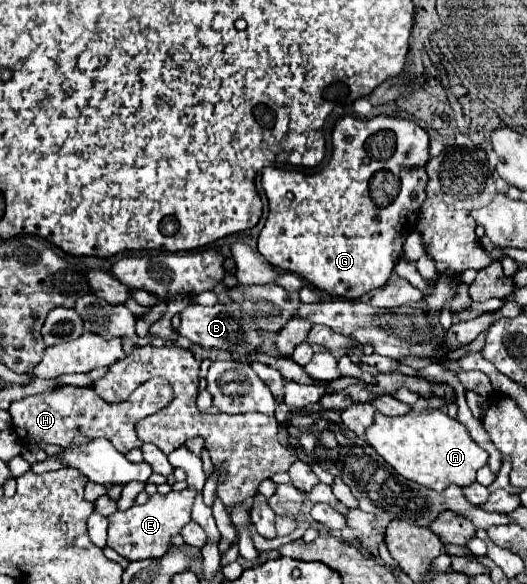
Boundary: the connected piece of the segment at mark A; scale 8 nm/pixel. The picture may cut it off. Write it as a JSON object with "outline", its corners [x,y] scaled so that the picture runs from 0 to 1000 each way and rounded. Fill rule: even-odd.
{"outline":[[[780,704],[765,714],[708,711],[708,728],[693,738],[696,759],[769,820],[791,824],[825,841],[852,830],[886,834],[901,824],[905,803],[924,796],[928,776],[917,772],[886,741],[886,735],[841,704]]]}

